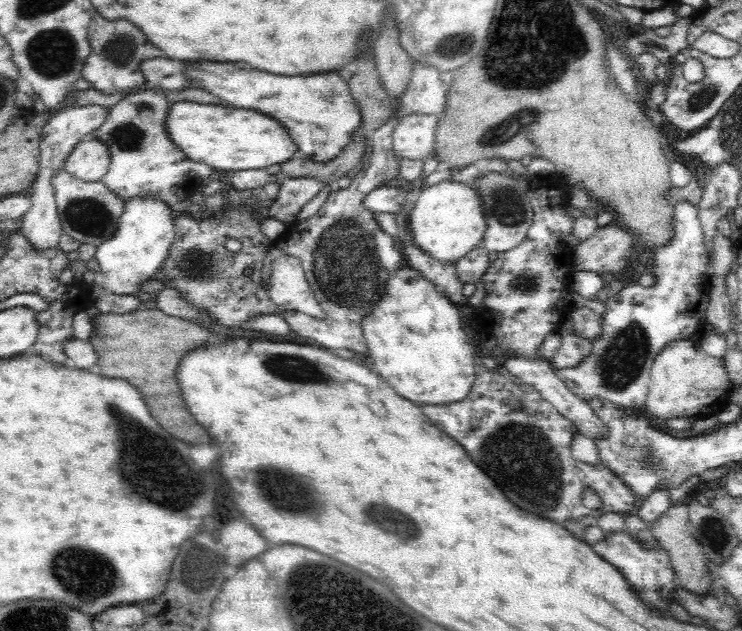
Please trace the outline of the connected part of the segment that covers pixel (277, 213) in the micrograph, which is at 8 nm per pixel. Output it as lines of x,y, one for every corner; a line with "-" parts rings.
314,177
285,178
274,204
270,206
270,217
289,225
297,219
302,207
322,192
324,186
324,181

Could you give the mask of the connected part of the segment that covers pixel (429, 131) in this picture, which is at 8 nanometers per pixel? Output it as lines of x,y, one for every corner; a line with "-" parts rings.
410,114
394,127
392,154
395,159
423,161
434,153
437,118
427,114

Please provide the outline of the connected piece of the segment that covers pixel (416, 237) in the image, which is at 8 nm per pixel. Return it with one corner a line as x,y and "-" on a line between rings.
444,180
431,187
419,188
413,207
407,214
411,243
428,258
440,264
455,264
481,246
486,232
481,202
471,185

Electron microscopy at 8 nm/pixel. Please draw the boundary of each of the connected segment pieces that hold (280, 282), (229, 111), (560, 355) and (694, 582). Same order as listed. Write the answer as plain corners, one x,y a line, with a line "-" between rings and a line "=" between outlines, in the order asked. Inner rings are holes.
239,207
223,212
222,218
196,220
192,214
181,215
174,221
175,237
169,252
152,278
161,280
165,289
173,288
182,300
210,320
230,328
238,328
254,316
280,315
286,311
298,311
317,319
323,317
325,312
309,289
300,259
290,254
280,255
271,262
268,278
261,274
263,260
274,242
263,238
260,224
252,211
-
229,238
244,244
238,253
224,247
=
178,100
169,102
163,127
170,142
188,160
230,174
240,170
266,168
295,157
295,144
283,126
256,110
=
566,330
561,332
561,346
550,359
554,369
576,368
592,354
592,341
580,338
=
684,504
672,505
668,511
653,522
648,534
657,540
658,546
669,556
675,582
679,588
701,595
710,590
710,572
708,572
702,545
694,538
691,522
688,520
688,512
689,509

